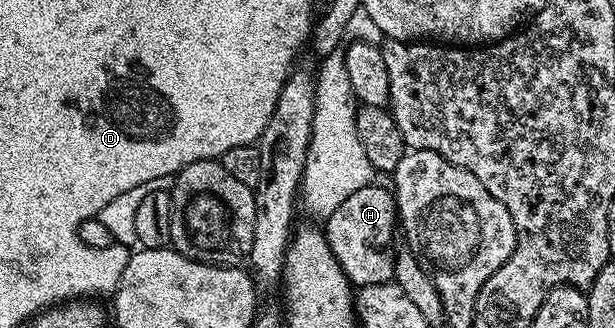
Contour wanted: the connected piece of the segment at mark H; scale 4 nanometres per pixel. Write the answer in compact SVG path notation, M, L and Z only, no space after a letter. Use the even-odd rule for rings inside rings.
M378 185L361 188L351 197L345 198L325 219L325 234L331 252L337 257L347 279L356 288L392 282L395 274L395 252L391 247L395 235L397 239L397 212L395 196Z

